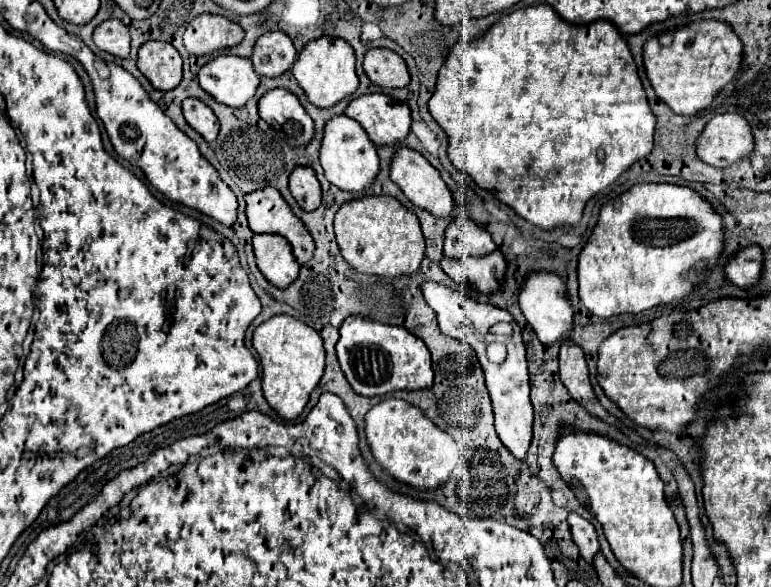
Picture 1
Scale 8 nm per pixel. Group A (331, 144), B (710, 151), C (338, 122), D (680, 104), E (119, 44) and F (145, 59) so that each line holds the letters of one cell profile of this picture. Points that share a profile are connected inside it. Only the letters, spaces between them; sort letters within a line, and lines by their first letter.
A C
B
D
E
F

